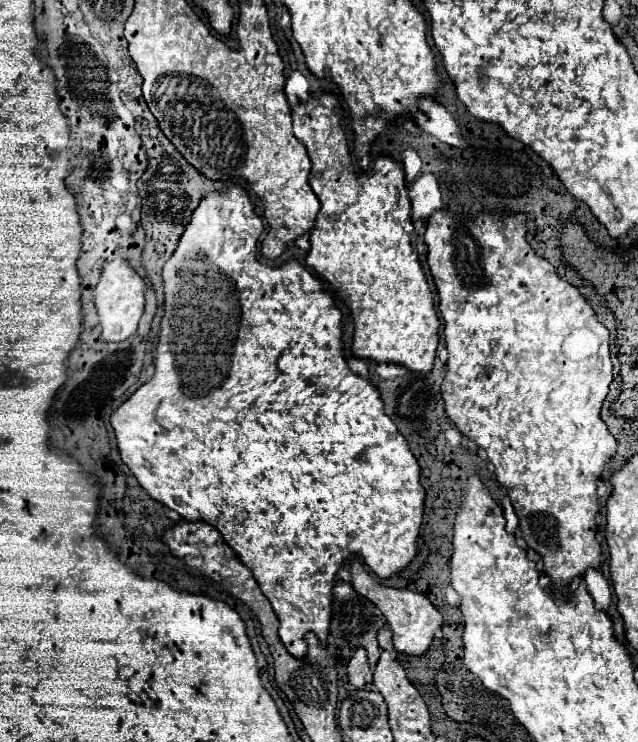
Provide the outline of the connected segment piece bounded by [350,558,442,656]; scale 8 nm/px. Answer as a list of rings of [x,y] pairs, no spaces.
[[[356,558],[350,562],[350,574],[352,574],[354,590],[358,594],[366,596],[370,602],[374,602],[380,608],[380,612],[384,614],[390,630],[394,632],[394,638],[392,638],[394,648],[398,652],[404,652],[410,656],[424,654],[434,638],[436,628],[442,624],[442,614],[434,608],[434,604],[426,596],[422,596],[420,592],[412,592],[406,588],[390,588],[390,586],[380,584],[378,580],[372,578],[372,574]]]

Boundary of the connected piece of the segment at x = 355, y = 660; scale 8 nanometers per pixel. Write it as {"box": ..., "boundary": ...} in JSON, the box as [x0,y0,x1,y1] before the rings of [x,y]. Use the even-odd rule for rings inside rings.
{"box":[348,650,370,688],"boundary":[[[356,650],[354,656],[348,662],[348,680],[356,688],[366,686],[366,674],[370,672],[368,660],[366,660],[366,650]]]}

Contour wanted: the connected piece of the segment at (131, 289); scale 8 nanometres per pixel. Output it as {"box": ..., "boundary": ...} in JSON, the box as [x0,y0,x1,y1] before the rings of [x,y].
{"box":[94,260,144,342],"boundary":[[[124,260],[110,262],[104,268],[102,278],[94,290],[94,304],[102,326],[102,338],[106,342],[122,342],[130,338],[136,332],[140,316],[144,312],[144,278],[140,278]]]}

